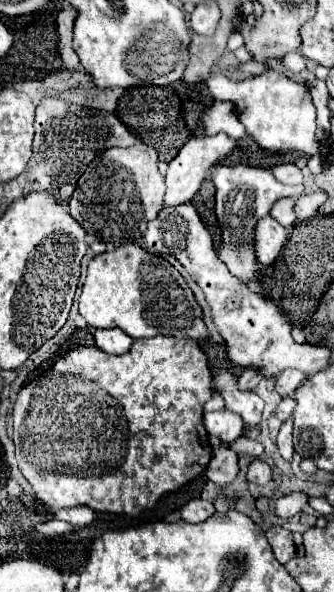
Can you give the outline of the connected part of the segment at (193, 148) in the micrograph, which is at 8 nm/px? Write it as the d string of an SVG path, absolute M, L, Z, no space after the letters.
M216 134L216 136L198 136L198 138L190 138L182 150L178 152L178 156L168 164L168 172L166 172L166 196L164 196L164 206L178 206L178 204L186 204L194 198L194 194L198 192L204 174L210 170L210 166L214 166L218 160L222 160L226 154L230 154L236 146L234 138L228 138L226 134Z

